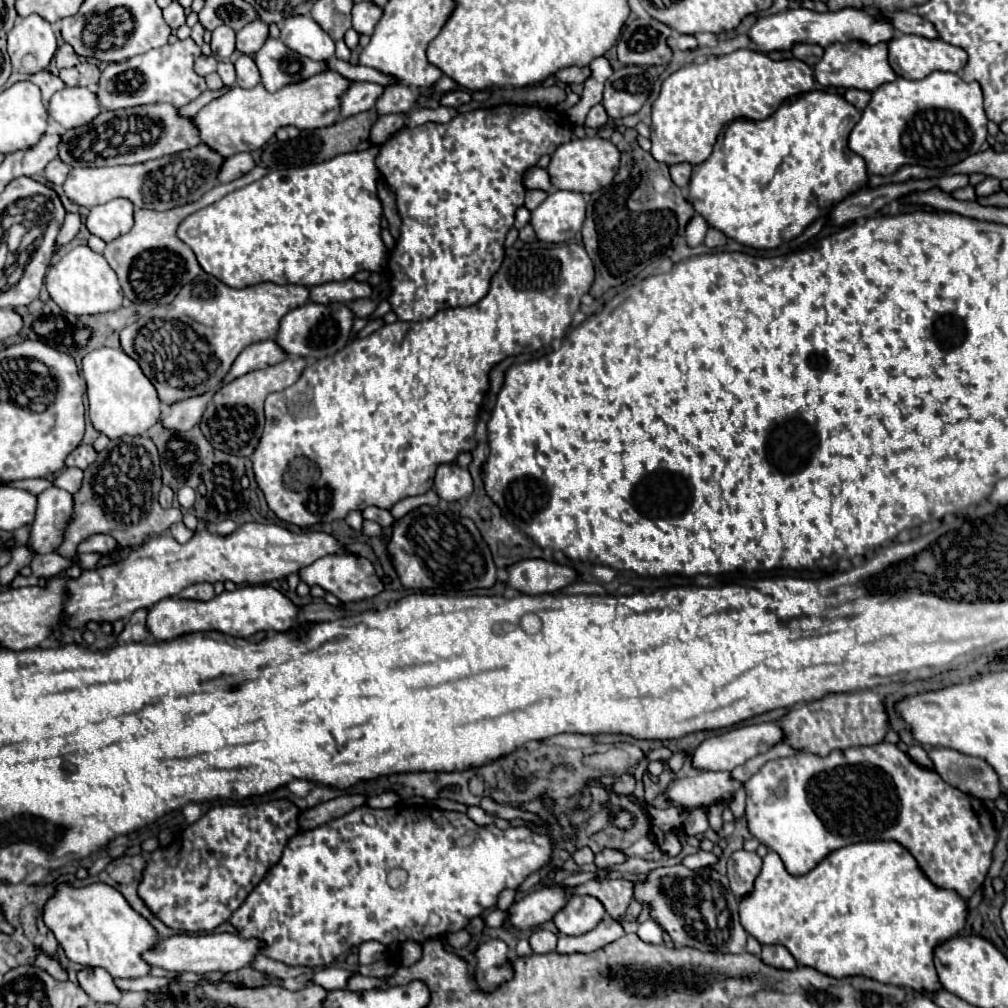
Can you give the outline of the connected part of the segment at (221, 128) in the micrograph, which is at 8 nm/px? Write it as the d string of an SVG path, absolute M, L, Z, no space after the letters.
M324 71L302 83L290 83L276 93L268 93L262 85L252 89L236 87L226 95L214 99L194 115L194 123L200 129L202 141L214 147L218 153L230 157L242 151L260 149L280 127L294 125L298 129L330 127L340 119L342 95L352 85L350 79L336 71Z

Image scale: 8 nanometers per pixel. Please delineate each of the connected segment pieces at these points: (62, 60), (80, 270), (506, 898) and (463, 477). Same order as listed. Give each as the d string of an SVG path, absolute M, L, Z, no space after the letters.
M64 43L64 45L58 47L54 61L56 61L56 67L62 69L62 67L74 67L80 61L80 57L76 55L76 51L68 43Z
M88 245L74 247L58 263L50 267L50 271L46 273L46 289L62 311L78 317L116 311L122 307L122 299L124 299L116 273L110 269L106 259L94 253Z
M506 889L500 893L497 900L497 908L500 910L507 910L514 902L516 890Z
M446 463L438 467L434 487L444 501L466 499L472 495L472 477L468 469L462 469L456 463Z

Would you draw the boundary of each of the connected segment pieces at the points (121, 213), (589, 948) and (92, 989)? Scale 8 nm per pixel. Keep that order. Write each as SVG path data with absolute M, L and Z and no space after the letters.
M112 199L104 205L96 205L86 217L88 231L106 243L128 233L132 223L132 203L128 199Z
M604 917L592 931L578 935L578 937L570 937L570 935L560 935L558 937L558 953L592 953L616 939L620 939L624 935L622 925L618 921L614 921L612 917Z
M84 967L78 971L80 987L90 995L92 1001L118 1003L120 989L114 985L112 975L104 967Z

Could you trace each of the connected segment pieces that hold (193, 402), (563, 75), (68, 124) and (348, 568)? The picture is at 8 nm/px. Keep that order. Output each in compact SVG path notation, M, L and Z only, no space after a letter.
M212 393L194 397L194 399L184 399L182 403L174 403L174 407L170 407L170 415L162 417L164 425L176 431L188 431L200 421L202 411L206 409L206 403L210 399L212 399Z
M568 67L568 69L560 69L558 73L550 75L546 81L542 81L542 85L550 87L556 81L562 81L562 83L584 83L588 75L590 75L588 67Z
M64 87L50 99L50 115L66 129L90 123L100 111L98 97L88 87Z
M328 555L328 557L322 557L318 561L314 561L310 567L304 567L300 571L300 579L304 583L308 583L310 587L312 585L320 585L324 587L326 591L334 593L340 601L344 603L350 603L350 601L366 601L366 599L372 599L376 597L378 593L384 591L384 585L380 581L380 577L376 575L372 563L364 557L352 557L352 555Z

